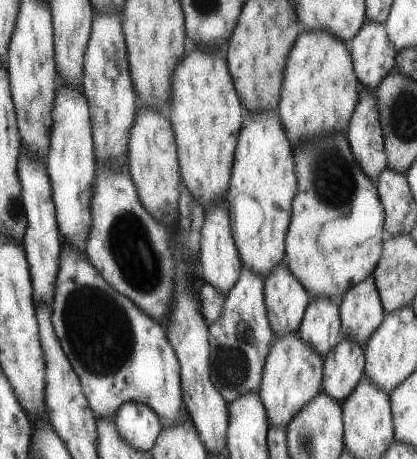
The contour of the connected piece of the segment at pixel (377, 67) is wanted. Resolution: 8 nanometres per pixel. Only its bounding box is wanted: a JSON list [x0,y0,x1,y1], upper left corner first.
[345,18,397,93]

